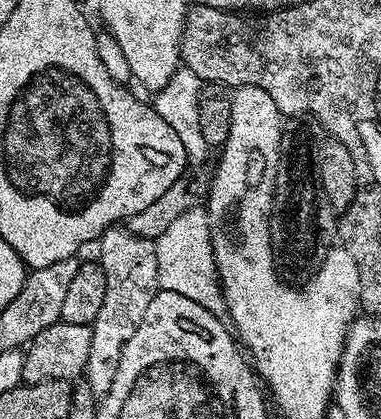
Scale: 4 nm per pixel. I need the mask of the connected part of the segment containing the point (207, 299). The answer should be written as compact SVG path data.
M207 209L184 210L182 216L178 216L174 224L170 224L170 228L166 228L166 232L162 232L162 236L155 239L155 244L158 260L156 281L159 289L178 292L178 296L186 296L186 300L194 300L194 304L202 304L206 312L210 312L215 318L223 319L226 314L224 292L220 288L220 277L216 271Z

